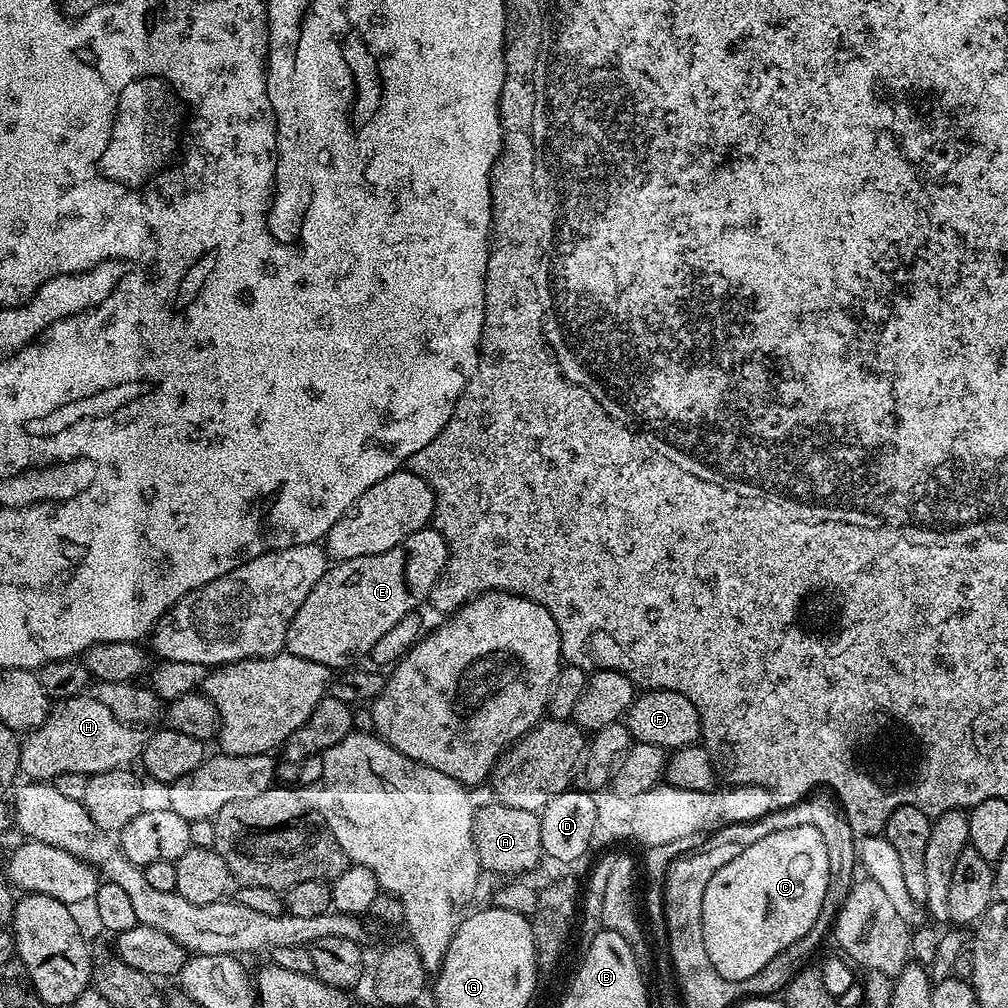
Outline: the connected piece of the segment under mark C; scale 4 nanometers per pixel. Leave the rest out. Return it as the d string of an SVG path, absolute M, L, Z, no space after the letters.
M794 826L791 830L777 830L774 834L766 834L766 838L758 838L758 842L744 845L742 854L738 854L738 858L726 862L726 866L717 870L714 878L710 878L710 882L706 885L706 894L702 894L702 938L704 939L702 946L706 950L714 970L718 970L718 974L727 980L754 978L754 974L758 974L762 970L762 966L766 966L778 953L786 950L786 946L802 939L806 930L810 930L810 926L814 926L814 922L822 910L822 902L826 898L829 882L830 854L826 854L826 842L822 842L822 834L818 834L818 830L814 830L814 826Z

